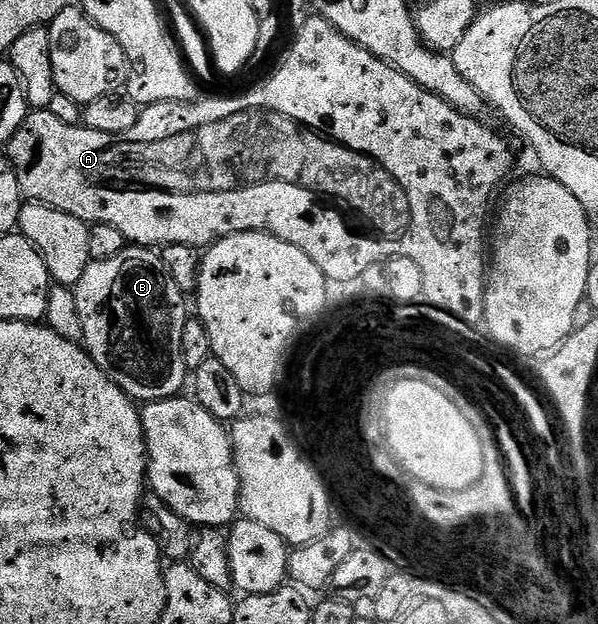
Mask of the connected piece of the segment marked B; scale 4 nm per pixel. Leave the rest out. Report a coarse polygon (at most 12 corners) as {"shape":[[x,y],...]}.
{"shape":[[130,245],[72,287],[83,343],[141,404],[187,386],[186,295]]}

